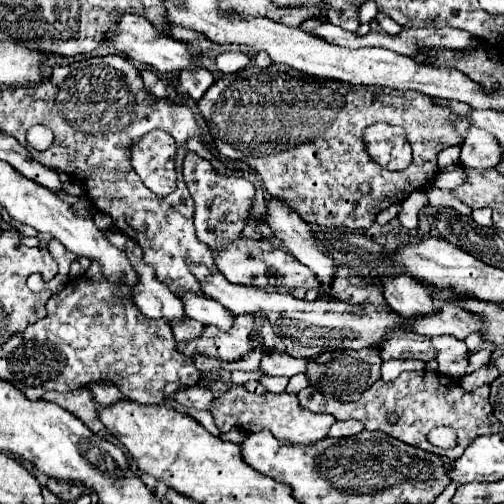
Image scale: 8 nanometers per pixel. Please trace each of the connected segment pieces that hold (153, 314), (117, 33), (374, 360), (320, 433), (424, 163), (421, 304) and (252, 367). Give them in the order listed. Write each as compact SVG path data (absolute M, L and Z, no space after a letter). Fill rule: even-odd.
M128 239L126 243L126 255L132 261L132 267L136 269L138 275L138 285L136 291L132 293L136 307L150 319L160 321L164 319L166 323L172 321L184 321L184 305L182 301L160 281L156 281L156 275L152 267L142 261L142 249L136 245L136 241Z
M120 15L120 21L116 21L116 27L112 27L112 31L104 33L102 37L102 47L112 53L122 53L128 55L130 59L142 63L142 65L150 65L160 73L176 73L182 69L196 69L196 57L188 51L186 45L182 45L180 41L162 35L158 29L152 27L152 23L146 17L140 15Z
M342 349L342 351L330 351L320 353L318 357L308 359L306 377L314 389L320 389L324 397L336 397L340 401L356 401L372 383L380 379L380 365L382 359L378 355L378 349Z
M230 387L226 393L222 393L212 407L214 421L222 433L238 427L242 431L262 431L268 429L274 437L288 439L292 443L302 443L302 445L312 445L328 435L328 429L336 421L332 415L322 415L322 413L312 413L300 407L300 401L296 395L290 393L264 393L256 395L250 393L246 387Z
M276 63L266 69L250 65L238 73L220 77L198 101L198 109L208 121L216 149L224 157L250 165L260 173L262 183L270 195L286 201L288 207L294 209L306 223L318 223L324 229L368 229L380 209L404 201L412 191L424 187L434 177L438 171L436 157L442 149L460 145L460 137L450 125L454 113L448 107L434 105L430 97L424 97L422 93L400 93L398 89L344 85L342 81L308 77L306 73L296 73L296 69L288 69L286 65ZM376 121L400 125L404 127L406 135L412 137L410 143L414 149L414 161L408 169L388 171L368 157L362 145L362 129ZM362 183L370 185L370 193L362 193L358 189Z
M386 275L382 277L382 283L386 303L402 317L424 317L436 313L428 289L416 279L408 275Z
M257 347L246 358L241 359L240 361L237 362L224 361L224 363L230 363L230 365L236 365L236 367L234 367L232 371L234 370L258 371L258 367L260 367L260 362L263 357L263 354L264 351L262 350L262 348Z

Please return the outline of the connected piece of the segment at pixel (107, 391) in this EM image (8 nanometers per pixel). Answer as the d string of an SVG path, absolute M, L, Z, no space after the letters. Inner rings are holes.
M96 383L96 385L90 387L90 391L94 393L94 397L96 397L96 401L98 401L100 405L114 405L114 403L126 399L126 397L118 391L118 387L116 387L116 385L110 385L110 383L104 383L104 385Z

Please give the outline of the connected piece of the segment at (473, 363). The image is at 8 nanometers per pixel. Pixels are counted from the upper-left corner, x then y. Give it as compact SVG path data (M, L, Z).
M486 341L486 347L482 347L480 351L476 351L476 353L470 355L469 365L466 369L467 374L470 374L472 371L476 371L476 369L480 369L480 367L486 365L486 361L490 359L490 353L492 353L490 347L492 347L492 343Z

